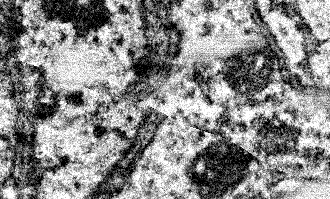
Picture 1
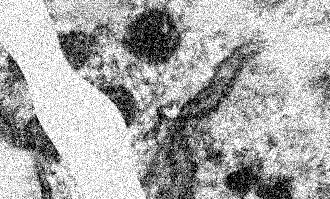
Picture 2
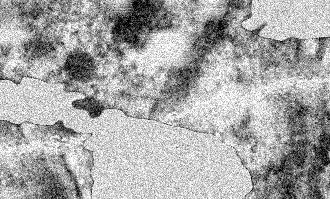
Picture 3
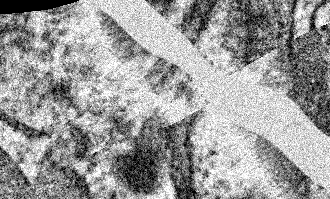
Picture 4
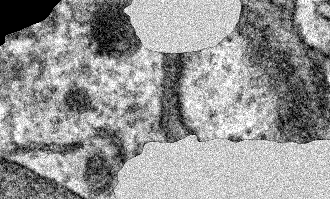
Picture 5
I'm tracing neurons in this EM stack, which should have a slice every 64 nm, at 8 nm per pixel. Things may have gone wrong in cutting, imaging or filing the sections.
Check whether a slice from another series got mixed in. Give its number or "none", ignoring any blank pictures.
none

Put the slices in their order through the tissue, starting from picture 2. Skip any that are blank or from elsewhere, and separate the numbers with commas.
2, 1, 3, 5, 4

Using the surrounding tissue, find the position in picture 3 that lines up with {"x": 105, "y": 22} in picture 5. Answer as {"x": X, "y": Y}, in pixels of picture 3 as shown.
{"x": 136, "y": 5}

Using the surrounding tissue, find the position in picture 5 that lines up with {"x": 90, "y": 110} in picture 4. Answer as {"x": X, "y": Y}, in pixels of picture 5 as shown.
{"x": 106, "y": 106}

